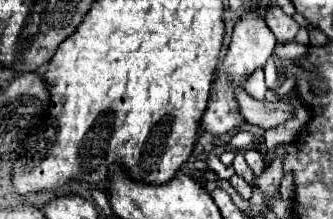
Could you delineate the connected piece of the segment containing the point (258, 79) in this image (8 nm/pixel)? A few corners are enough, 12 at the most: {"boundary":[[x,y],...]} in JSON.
{"boundary":[[256,70],[244,88],[252,98],[266,100],[264,72]]}

